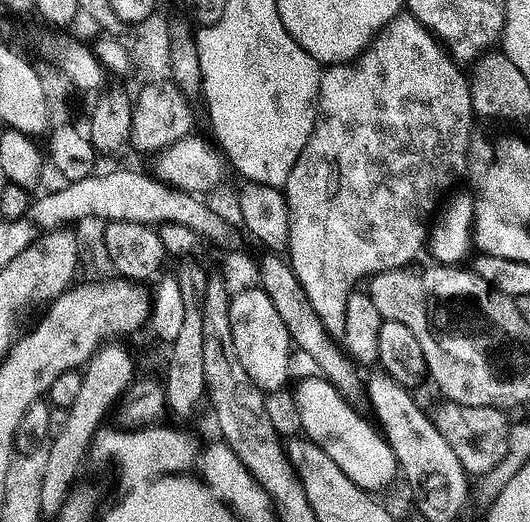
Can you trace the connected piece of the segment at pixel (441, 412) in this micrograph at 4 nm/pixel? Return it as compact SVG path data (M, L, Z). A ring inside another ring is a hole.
M448 402L441 404L431 417L455 452L465 473L475 478L483 474L491 475L508 456L511 429L511 422L506 418L508 415L502 409L493 407L463 407Z

